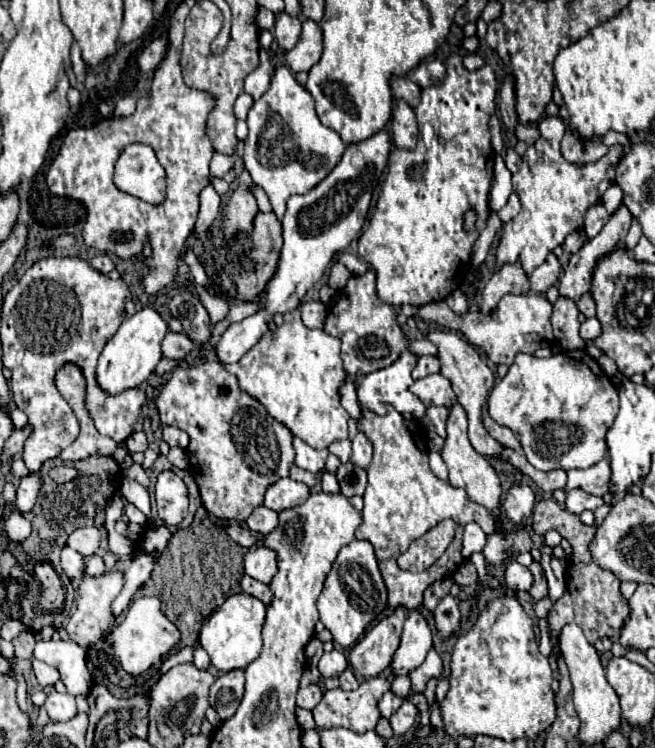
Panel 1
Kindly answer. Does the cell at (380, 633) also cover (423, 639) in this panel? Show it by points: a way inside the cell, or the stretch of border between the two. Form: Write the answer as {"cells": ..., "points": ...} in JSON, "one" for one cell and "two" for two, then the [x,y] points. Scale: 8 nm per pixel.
{"cells":"two","points":[[390,667],[393,656],[395,655],[397,648],[399,648],[400,635],[402,635],[403,633],[403,626],[409,612]]}

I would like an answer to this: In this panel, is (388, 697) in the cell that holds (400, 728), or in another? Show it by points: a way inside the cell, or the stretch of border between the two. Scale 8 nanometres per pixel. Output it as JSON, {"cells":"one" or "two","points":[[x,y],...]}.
{"cells":"two","points":[[389,719],[403,705],[403,702],[405,702],[405,700],[408,699]]}

